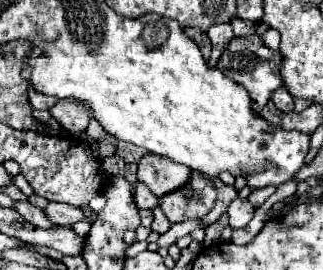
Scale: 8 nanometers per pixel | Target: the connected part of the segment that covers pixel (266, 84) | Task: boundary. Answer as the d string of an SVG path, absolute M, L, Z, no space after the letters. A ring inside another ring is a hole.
M251 35L251 37L235 37L229 47L221 53L219 61L217 61L217 69L221 69L229 79L233 79L235 83L239 83L241 87L245 87L249 91L251 97L251 107L255 113L261 111L261 107L269 101L271 93L283 85L283 79L279 75L279 63L281 63L281 55L279 51L267 49L261 43L259 35Z

